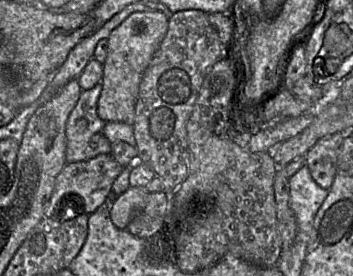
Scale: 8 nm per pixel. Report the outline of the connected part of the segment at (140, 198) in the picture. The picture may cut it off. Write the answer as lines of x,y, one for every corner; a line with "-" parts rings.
129,187
116,197
111,205
110,218
119,229
126,229
138,210
142,210
147,202
149,192
146,187

